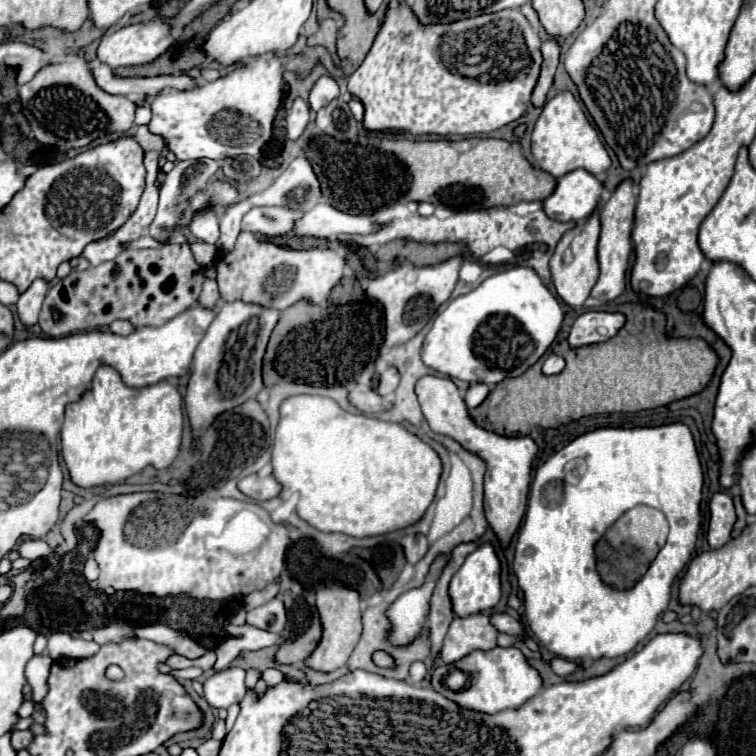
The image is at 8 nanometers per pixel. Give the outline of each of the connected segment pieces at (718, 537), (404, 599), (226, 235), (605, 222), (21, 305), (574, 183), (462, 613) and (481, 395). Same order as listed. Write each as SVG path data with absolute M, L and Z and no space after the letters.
M726 492L714 494L710 500L710 528L708 528L708 544L710 548L720 548L730 540L738 516L734 510L732 496Z
M444 556L436 558L436 562L430 568L430 574L428 574L426 582L420 588L404 592L388 608L386 614L388 614L388 620L392 622L392 634L390 634L392 644L408 644L420 634L420 628L428 620L430 594L434 590L434 584L436 584L442 568L446 566L446 560L448 558L444 558Z
M248 198L236 202L234 206L230 206L222 218L220 218L220 240L216 244L218 250L232 250L236 236L240 234L240 218L250 210L250 204L254 206L254 202Z
M630 178L622 180L610 200L604 204L600 212L600 222L602 222L602 232L600 232L600 242L598 242L598 262L600 262L600 276L596 286L592 288L594 298L618 298L624 292L626 286L626 268L632 252L632 242L630 242L630 232L634 224L634 210L636 210L636 188Z
M34 280L32 286L24 294L20 294L16 308L18 308L18 318L24 326L38 324L38 314L42 310L42 302L46 298L46 292L48 292L48 282Z
M572 170L556 180L554 192L542 200L548 218L560 222L586 220L602 204L602 184L586 170Z
M480 544L478 550L466 556L464 564L452 576L448 592L450 592L450 600L454 602L454 614L460 618L494 608L498 604L500 600L500 560L490 544Z
M470 384L468 390L464 392L464 400L466 400L466 406L468 408L476 408L490 392L490 386L488 384Z

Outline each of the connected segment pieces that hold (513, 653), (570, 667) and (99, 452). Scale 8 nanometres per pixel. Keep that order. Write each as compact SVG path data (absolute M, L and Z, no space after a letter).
M496 646L492 650L474 650L466 658L458 660L454 664L454 668L464 670L468 676L468 686L458 692L452 692L442 684L442 678L450 672L450 668L452 666L442 664L434 670L434 674L430 678L432 688L438 690L442 696L450 698L452 702L458 702L458 706L466 706L468 710L478 710L484 714L496 714L506 708L518 708L542 690L542 680L540 680L538 672L528 666L524 654L514 646L510 646L510 648Z
M554 658L550 666L552 666L552 670L554 670L558 676L568 676L568 674L576 672L576 668L578 668L574 662L564 660L564 658Z
M100 366L94 374L92 388L78 400L66 406L66 418L62 424L62 458L68 466L70 478L76 486L92 488L100 484L114 486L138 472L146 466L154 466L156 470L168 468L180 448L184 430L184 414L182 414L182 396L176 386L162 380L144 388L130 388L122 382L120 374L110 366Z

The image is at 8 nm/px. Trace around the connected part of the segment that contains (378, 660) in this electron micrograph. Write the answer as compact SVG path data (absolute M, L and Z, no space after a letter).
M376 650L372 654L372 658L374 658L374 664L380 668L396 668L396 660L392 658L392 654L388 654L384 650Z

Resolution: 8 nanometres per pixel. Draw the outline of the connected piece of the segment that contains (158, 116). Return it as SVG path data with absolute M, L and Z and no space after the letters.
M262 54L254 60L250 60L248 64L244 66L236 66L226 78L220 78L216 82L206 82L206 84L200 84L198 88L192 88L192 90L166 90L166 92L160 92L156 96L156 100L152 102L152 120L148 124L150 132L152 134L158 134L164 138L166 146L170 152L176 154L178 160L202 160L202 158L210 158L210 160L224 160L224 158L234 158L234 156L240 156L240 154L248 154L248 156L260 156L260 150L262 146L270 140L272 136L272 122L274 122L274 116L276 116L276 110L280 106L280 98L282 98L282 60L276 56L276 54Z

